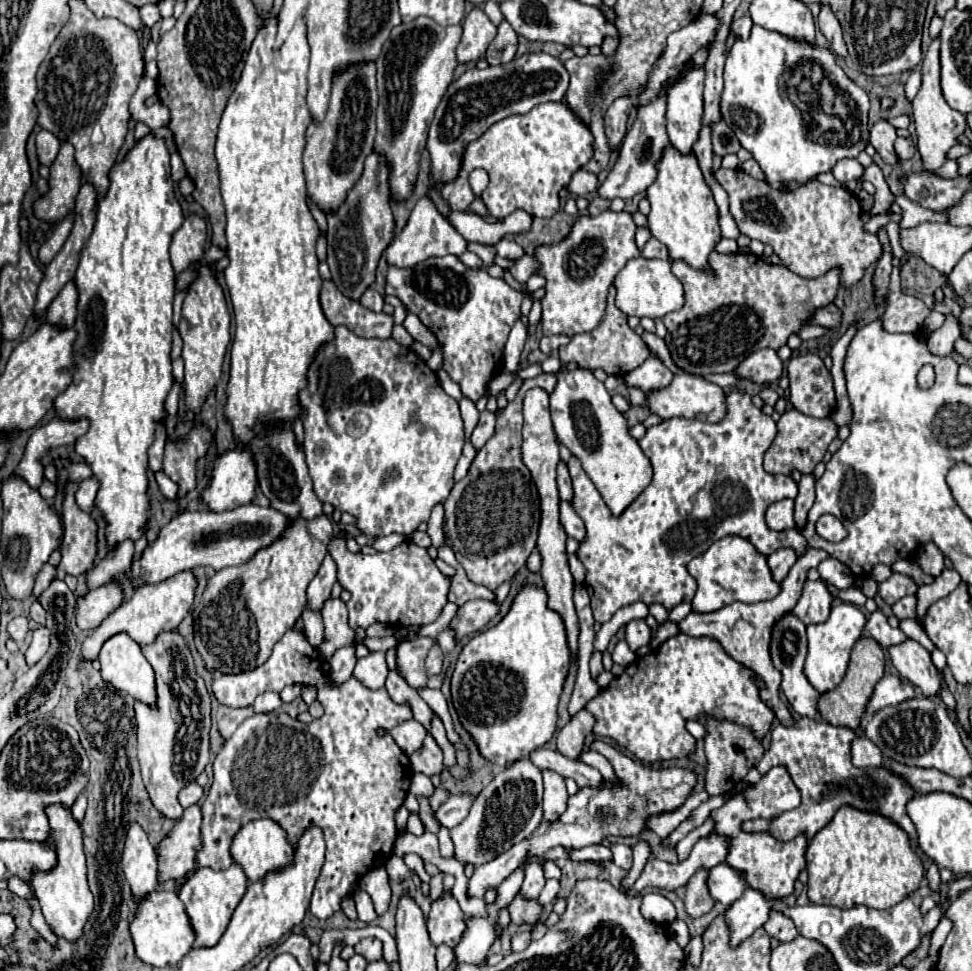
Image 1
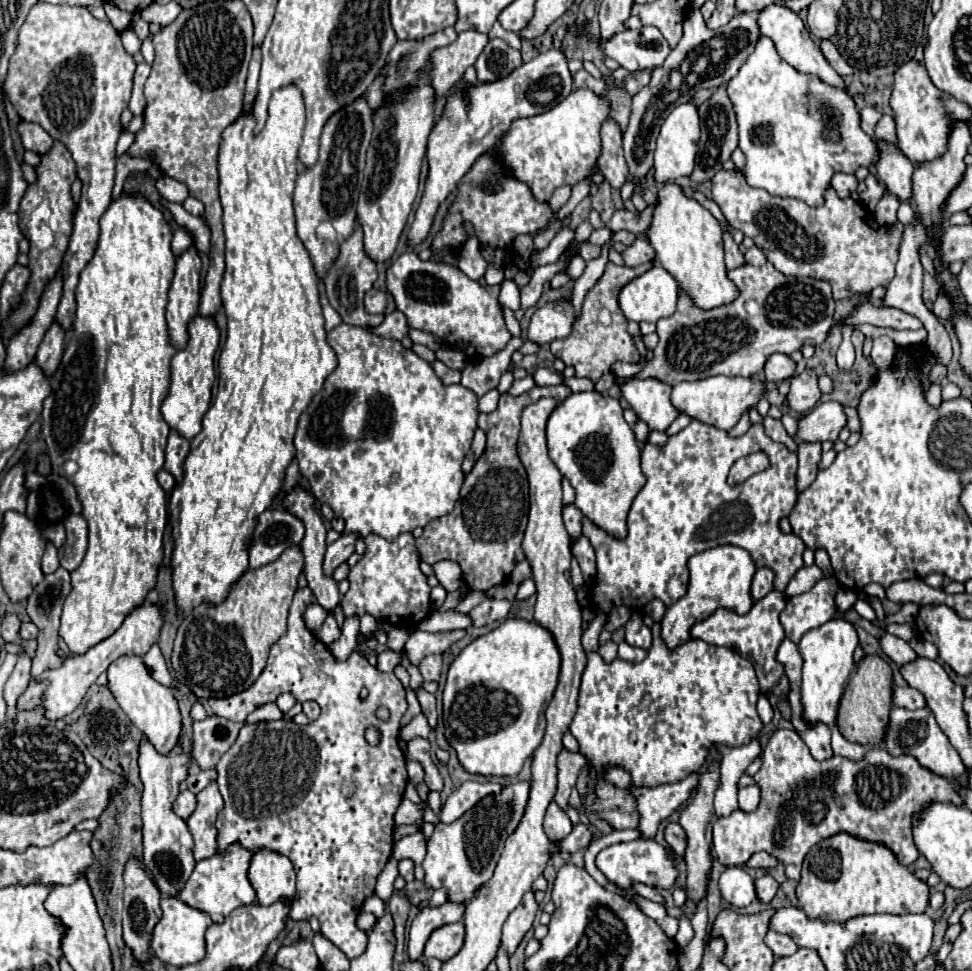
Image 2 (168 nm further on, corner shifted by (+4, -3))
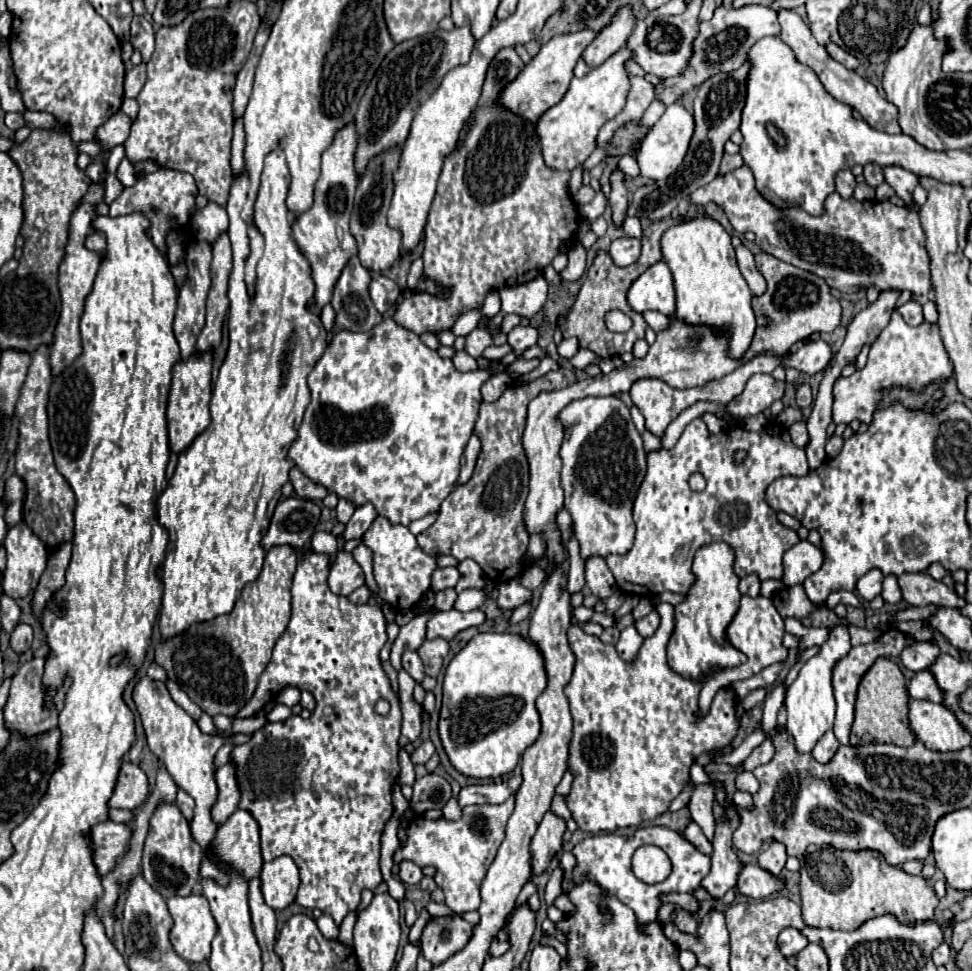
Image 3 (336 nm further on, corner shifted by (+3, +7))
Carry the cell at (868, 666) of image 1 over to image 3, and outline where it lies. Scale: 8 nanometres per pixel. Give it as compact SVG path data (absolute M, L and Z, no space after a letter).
M878 658L864 674L858 686L858 698L854 708L854 724L850 730L850 744L862 746L870 742L892 742L898 746L914 744L914 734L908 728L908 690L906 680L890 658Z

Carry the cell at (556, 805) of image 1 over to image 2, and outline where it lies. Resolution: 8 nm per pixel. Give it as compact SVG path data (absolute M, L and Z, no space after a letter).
M551 802L551 806L547 808L547 814L545 814L545 834L549 836L549 842L551 842L551 852L549 852L551 858L559 856L559 844L571 832L571 828L573 826L571 826L567 814L563 810L559 810L555 802Z

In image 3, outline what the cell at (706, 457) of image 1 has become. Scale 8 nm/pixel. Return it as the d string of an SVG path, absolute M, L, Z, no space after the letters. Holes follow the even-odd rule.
M702 418L692 420L684 428L680 440L676 442L672 450L660 448L660 450L648 452L648 472L634 500L634 522L636 522L634 544L628 554L608 554L606 558L606 564L616 578L620 592L626 596L640 596L640 598L656 596L666 590L676 594L686 594L690 584L694 582L694 576L692 576L694 552L700 546L706 546L712 542L726 542L734 548L734 554L736 554L734 570L740 578L748 574L758 574L760 580L782 578L784 574L782 556L788 548L800 542L800 538L796 530L778 522L776 512L764 500L764 492L774 480L782 476L806 476L808 470L810 468L808 468L806 454L802 448L792 444L788 430L784 432L780 428L774 428L774 436L772 436L766 432L760 432L760 434L746 432L738 426L722 434L710 434ZM736 450L748 452L748 458L740 466L734 464L732 460L732 454ZM694 472L700 472L706 480L706 488L702 492L694 492L688 484Z

